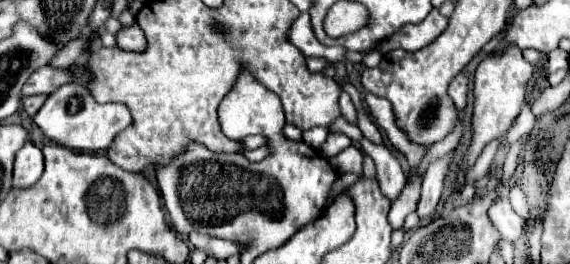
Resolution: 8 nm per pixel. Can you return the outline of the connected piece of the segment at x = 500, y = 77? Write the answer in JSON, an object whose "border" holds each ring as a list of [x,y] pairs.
{"border":[[[514,45],[506,47],[500,55],[488,55],[486,59],[480,61],[476,75],[474,75],[474,135],[472,135],[472,145],[468,149],[466,161],[462,163],[462,169],[458,171],[456,187],[462,185],[466,171],[474,165],[478,155],[482,153],[484,145],[490,143],[496,137],[502,137],[508,133],[516,117],[520,115],[522,103],[524,103],[524,91],[534,73],[534,67],[522,57],[522,51]]]}

